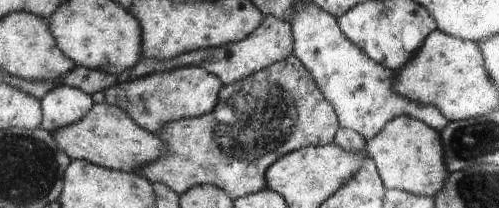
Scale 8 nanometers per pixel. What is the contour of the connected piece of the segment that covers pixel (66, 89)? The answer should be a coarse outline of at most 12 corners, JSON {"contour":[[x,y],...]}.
{"contour":[[68,85],[42,103],[53,134],[80,123],[95,106],[90,93]]}

